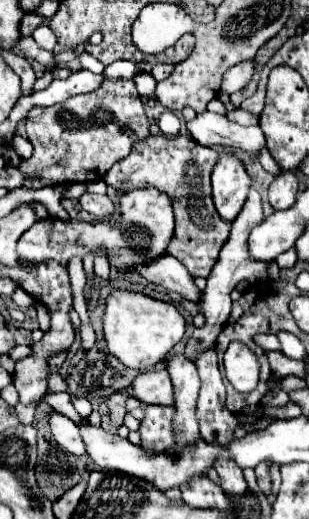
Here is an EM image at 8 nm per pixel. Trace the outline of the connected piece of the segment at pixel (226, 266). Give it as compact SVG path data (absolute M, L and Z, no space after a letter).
M250 190L248 194L248 200L242 208L242 212L236 216L236 220L232 222L232 230L230 230L230 238L228 242L224 244L220 256L218 256L218 262L216 266L212 268L212 274L208 276L208 284L206 288L202 290L200 294L200 308L204 310L204 316L206 316L206 326L204 328L198 328L194 330L192 338L188 340L188 346L184 350L184 354L188 354L190 360L196 358L196 350L200 346L212 346L220 334L220 328L224 326L224 322L230 318L230 310L232 310L232 300L230 300L230 292L234 290L234 286L240 282L240 280L248 280L250 284L258 284L258 282L264 282L268 280L268 262L252 262L252 258L248 258L248 234L254 226L258 226L260 222L264 220L264 214L262 214L262 200L260 200L260 194L256 190Z

